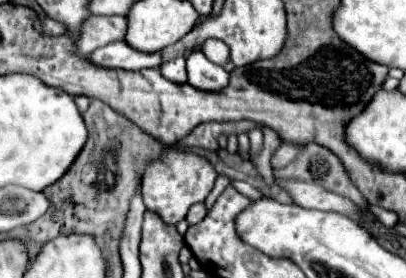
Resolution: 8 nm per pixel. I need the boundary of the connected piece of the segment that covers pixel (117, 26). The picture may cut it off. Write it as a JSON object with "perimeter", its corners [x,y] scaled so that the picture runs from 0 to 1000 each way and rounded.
{"perimeter":[[[224,58],[214,79],[204,79],[204,108],[190,137],[175,115],[165,115],[165,129],[180,137],[185,180],[195,180],[195,194],[224,194],[268,151],[303,144],[308,101],[308,58]]]}

